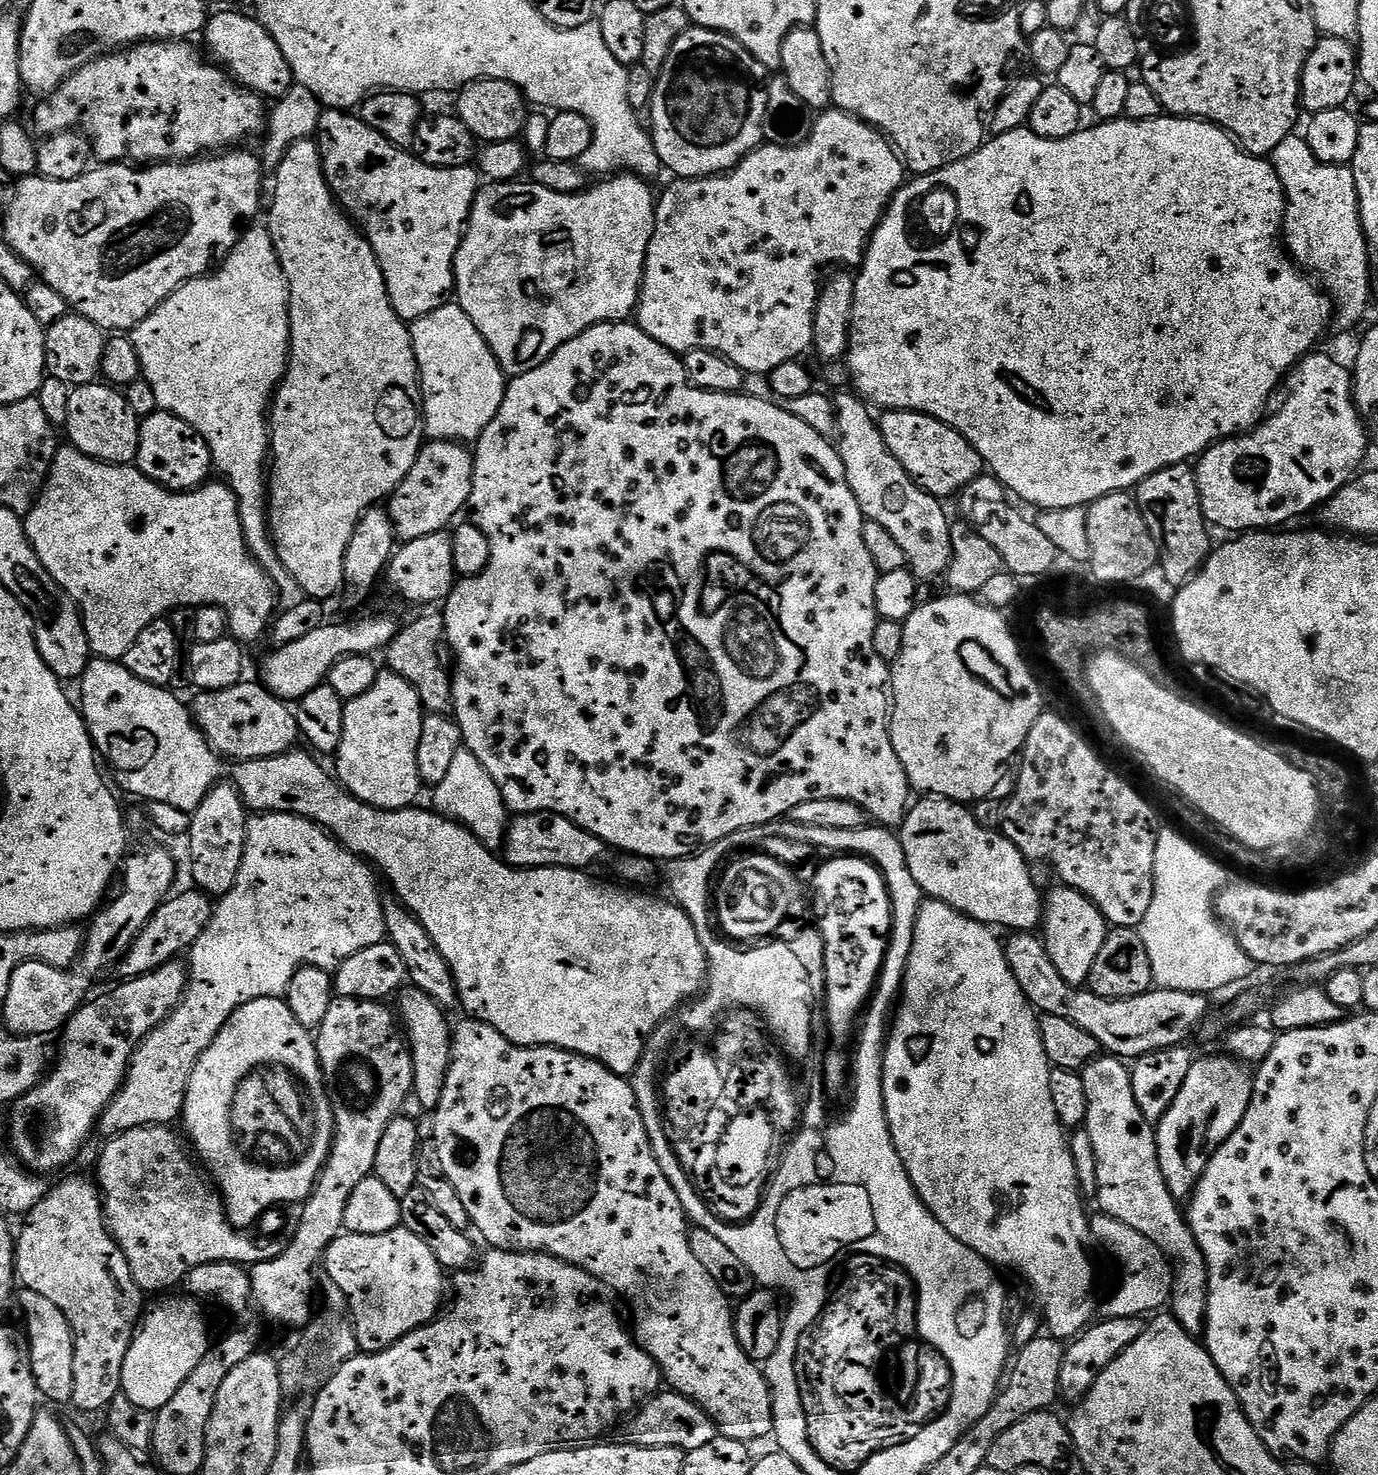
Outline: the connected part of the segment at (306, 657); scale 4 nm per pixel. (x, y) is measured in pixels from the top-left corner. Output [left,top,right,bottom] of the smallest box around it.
[262,616,397,702]

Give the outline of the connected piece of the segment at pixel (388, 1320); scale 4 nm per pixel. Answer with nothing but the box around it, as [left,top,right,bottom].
[322,1226,446,1353]

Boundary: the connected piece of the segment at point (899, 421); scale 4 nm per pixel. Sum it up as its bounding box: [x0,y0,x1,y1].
[879,410,985,497]

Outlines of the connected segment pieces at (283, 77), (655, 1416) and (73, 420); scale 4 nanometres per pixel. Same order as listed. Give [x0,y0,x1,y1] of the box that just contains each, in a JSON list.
[[202,12,294,102],[627,1390,718,1454],[63,382,141,466]]

